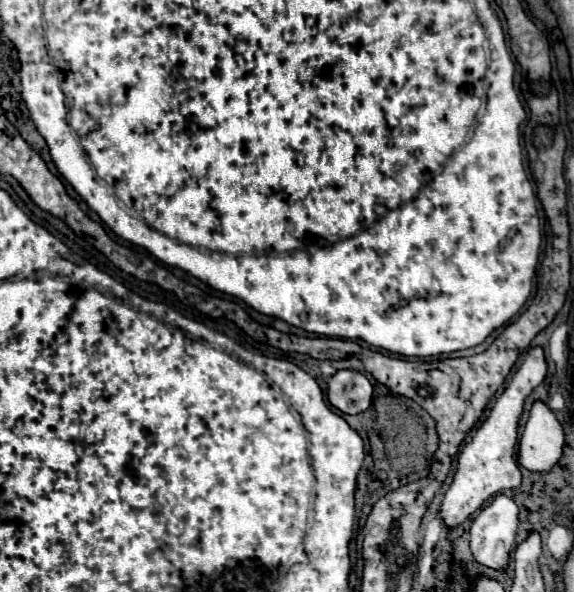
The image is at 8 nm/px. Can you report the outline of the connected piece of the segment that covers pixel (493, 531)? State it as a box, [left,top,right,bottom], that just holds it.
[470,495,520,569]

